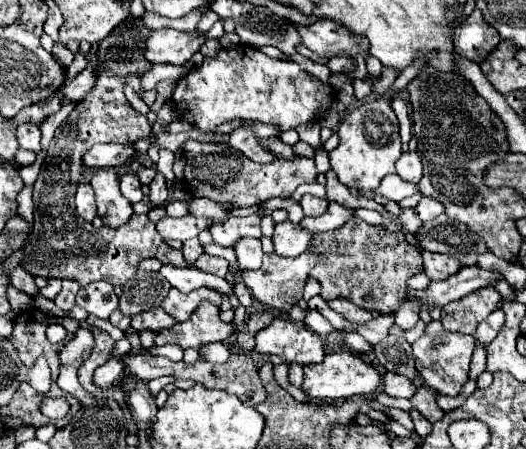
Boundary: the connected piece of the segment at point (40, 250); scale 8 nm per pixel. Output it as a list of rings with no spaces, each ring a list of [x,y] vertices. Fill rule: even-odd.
[[[126,19],[114,31],[100,41],[96,55],[100,57],[100,63],[96,65],[96,85],[86,95],[84,101],[80,101],[74,111],[68,115],[68,119],[56,129],[52,143],[48,147],[48,157],[40,167],[40,175],[34,183],[34,235],[30,243],[24,247],[24,261],[22,267],[30,275],[44,275],[44,277],[58,277],[58,279],[74,279],[80,285],[88,285],[92,281],[108,281],[112,285],[124,285],[130,277],[134,277],[138,263],[146,257],[158,257],[162,263],[172,263],[178,267],[186,267],[184,255],[180,249],[174,249],[164,243],[164,239],[156,241],[156,227],[146,215],[132,215],[130,221],[118,229],[112,229],[108,225],[96,229],[92,223],[86,223],[82,217],[76,215],[74,205],[74,193],[78,187],[78,181],[82,179],[82,155],[96,143],[120,143],[120,145],[132,145],[138,139],[148,139],[152,127],[146,115],[138,113],[128,99],[124,97],[126,77],[136,75],[142,77],[152,69],[150,61],[144,57],[146,53],[146,39],[152,33],[150,27],[146,27],[140,19]]]

